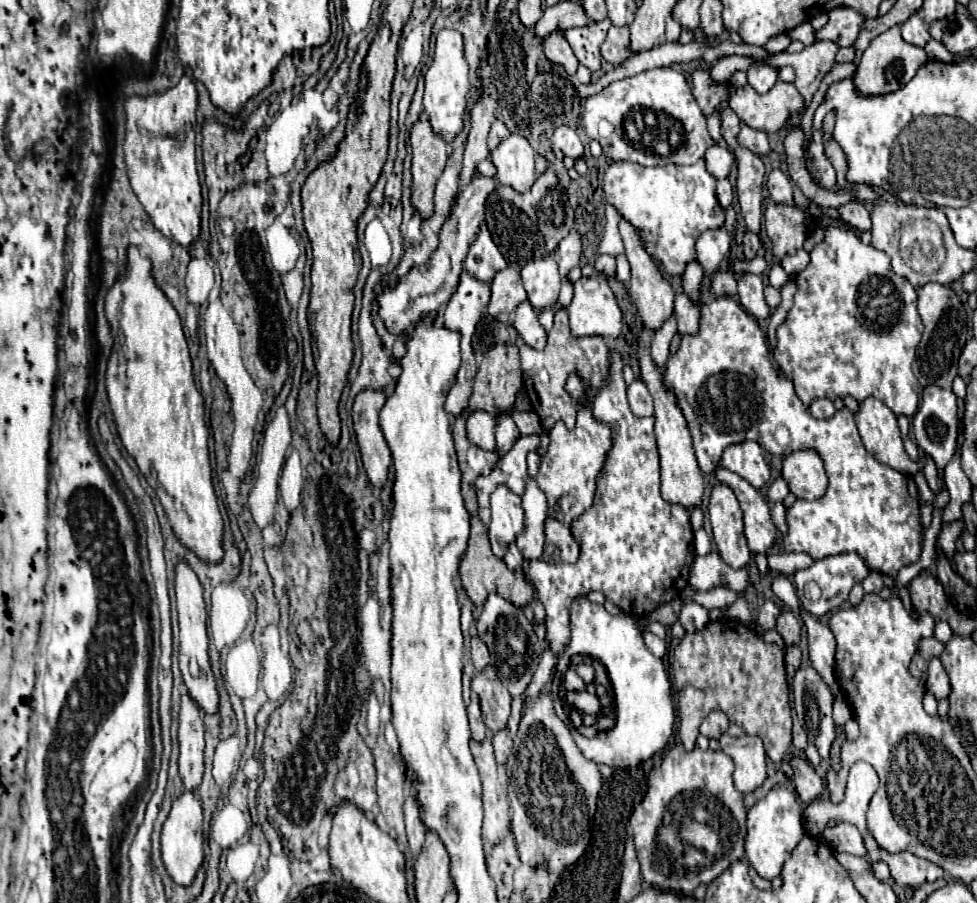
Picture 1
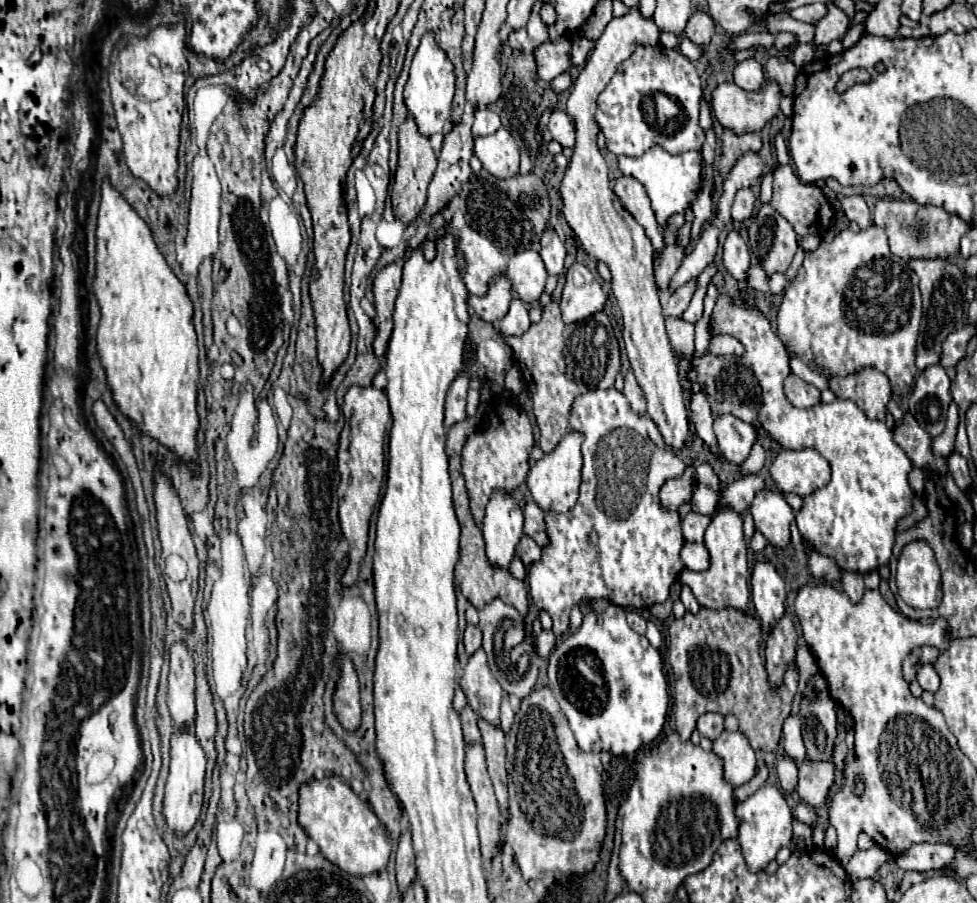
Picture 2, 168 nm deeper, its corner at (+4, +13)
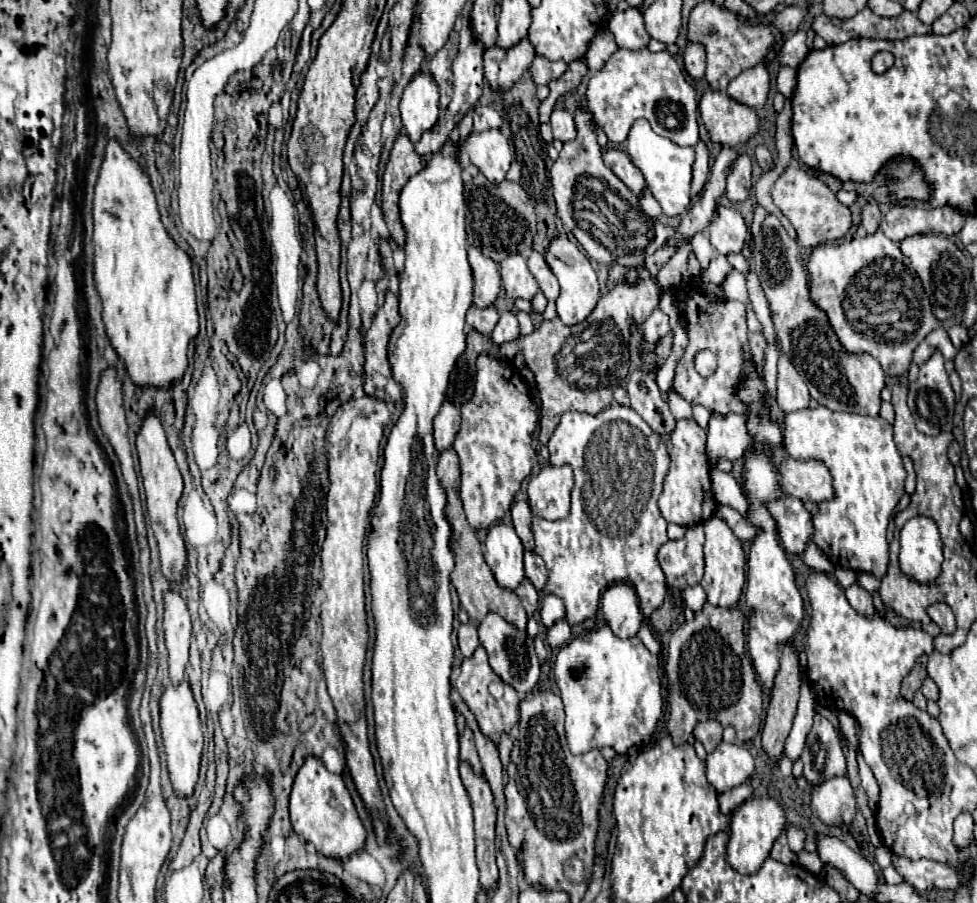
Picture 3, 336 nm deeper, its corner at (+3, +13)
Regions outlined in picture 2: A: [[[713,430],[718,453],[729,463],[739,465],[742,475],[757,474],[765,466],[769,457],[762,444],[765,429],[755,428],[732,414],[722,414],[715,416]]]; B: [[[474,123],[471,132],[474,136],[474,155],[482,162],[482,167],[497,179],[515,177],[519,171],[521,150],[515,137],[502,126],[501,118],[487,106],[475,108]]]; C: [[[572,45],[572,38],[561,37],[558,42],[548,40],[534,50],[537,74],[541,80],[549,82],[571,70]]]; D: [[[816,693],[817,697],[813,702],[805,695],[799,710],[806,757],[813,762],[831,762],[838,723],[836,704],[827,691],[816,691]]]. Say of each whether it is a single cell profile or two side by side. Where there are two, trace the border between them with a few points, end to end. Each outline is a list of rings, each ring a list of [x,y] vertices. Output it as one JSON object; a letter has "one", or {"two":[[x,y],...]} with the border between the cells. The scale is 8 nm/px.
{"A":{"two":[[757,428],[756,439],[740,467]]},"B":{"two":[[501,126],[490,134],[476,135],[474,137]]},"C":"one","D":"one"}

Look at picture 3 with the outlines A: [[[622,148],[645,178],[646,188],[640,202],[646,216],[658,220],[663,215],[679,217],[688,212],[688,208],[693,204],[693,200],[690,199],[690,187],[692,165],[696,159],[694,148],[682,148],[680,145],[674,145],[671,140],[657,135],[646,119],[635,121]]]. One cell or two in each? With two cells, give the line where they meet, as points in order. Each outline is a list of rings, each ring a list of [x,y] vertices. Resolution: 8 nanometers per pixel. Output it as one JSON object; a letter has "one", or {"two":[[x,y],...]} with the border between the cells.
{"A":{"two":[[645,188],[657,201],[664,214]]}}

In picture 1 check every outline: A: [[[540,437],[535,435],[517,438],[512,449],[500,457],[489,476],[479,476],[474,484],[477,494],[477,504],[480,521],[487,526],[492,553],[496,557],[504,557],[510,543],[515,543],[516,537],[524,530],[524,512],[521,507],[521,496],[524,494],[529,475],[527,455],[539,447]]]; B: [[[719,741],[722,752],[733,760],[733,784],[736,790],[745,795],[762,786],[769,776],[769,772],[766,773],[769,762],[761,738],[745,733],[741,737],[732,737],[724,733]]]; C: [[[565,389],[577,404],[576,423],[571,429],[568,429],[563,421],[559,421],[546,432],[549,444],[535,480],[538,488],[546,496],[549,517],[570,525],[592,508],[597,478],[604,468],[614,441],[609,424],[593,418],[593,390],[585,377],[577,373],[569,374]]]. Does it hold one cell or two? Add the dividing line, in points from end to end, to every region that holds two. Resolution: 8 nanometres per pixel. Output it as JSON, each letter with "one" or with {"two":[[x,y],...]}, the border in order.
{"A":{"two":[[520,496],[504,484],[500,484],[490,495],[490,519],[487,527]]},"B":"one","C":"one"}

